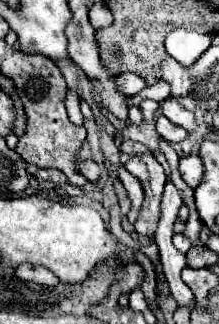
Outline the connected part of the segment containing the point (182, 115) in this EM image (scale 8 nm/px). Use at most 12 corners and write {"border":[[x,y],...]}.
{"border":[[177,99],[163,101],[163,115],[187,133],[197,129],[193,113]]}

